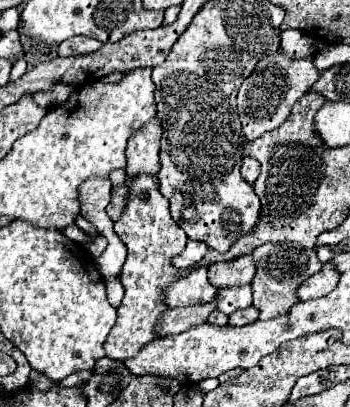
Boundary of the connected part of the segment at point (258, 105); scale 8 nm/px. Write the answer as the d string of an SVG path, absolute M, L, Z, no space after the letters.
M283 52L265 56L255 66L251 76L241 84L237 94L237 112L239 112L239 120L243 124L243 132L247 140L255 140L263 132L275 130L277 126L281 126L287 120L291 106L305 92L309 92L309 88L317 82L317 78L319 78L319 70L313 66L311 58L291 60Z

